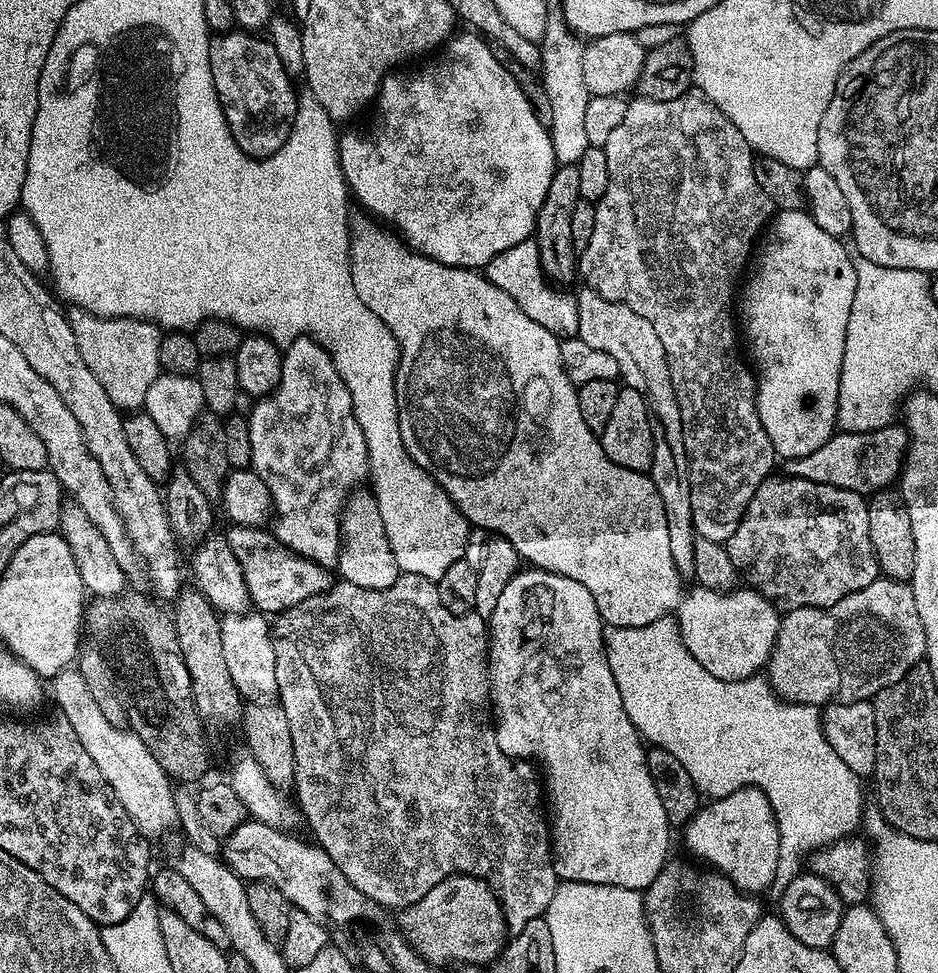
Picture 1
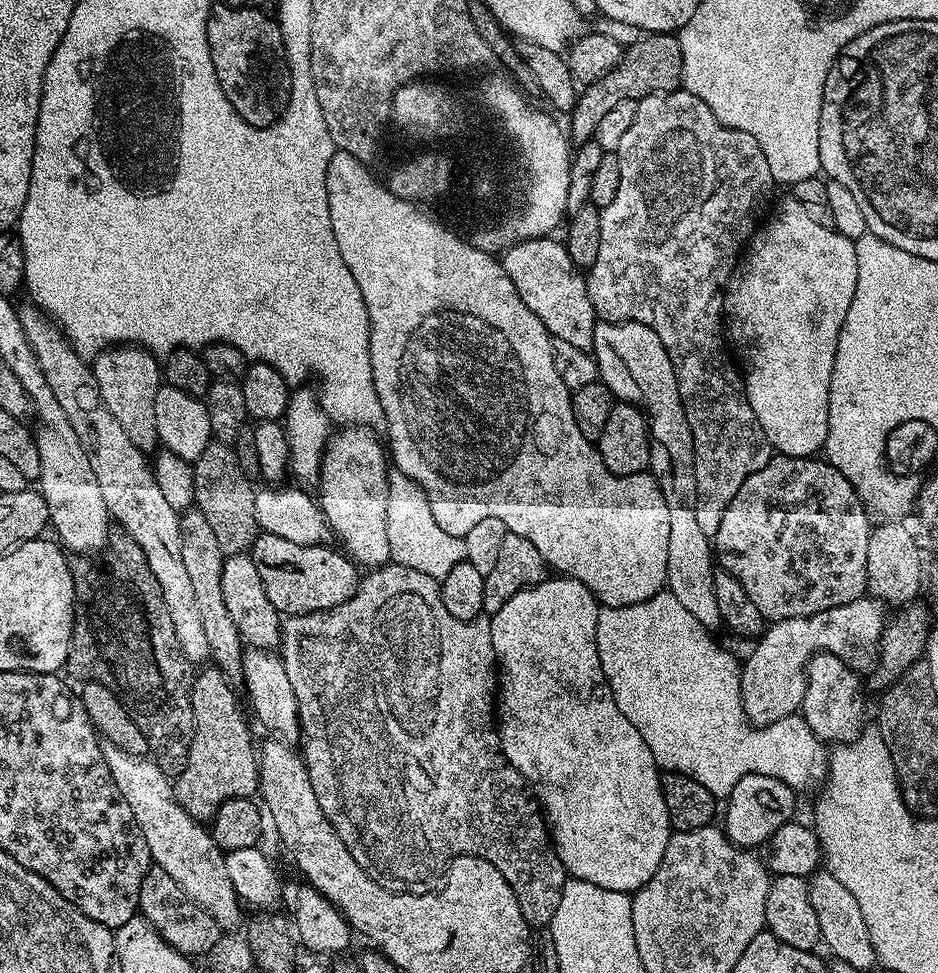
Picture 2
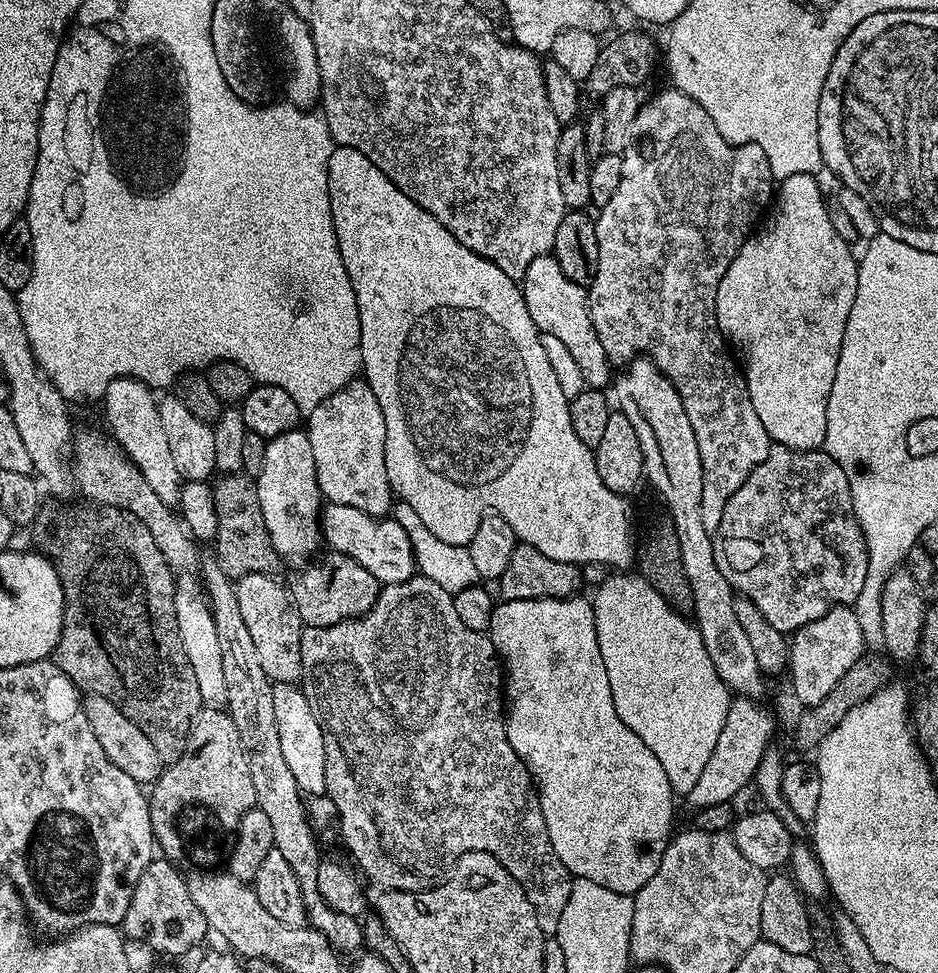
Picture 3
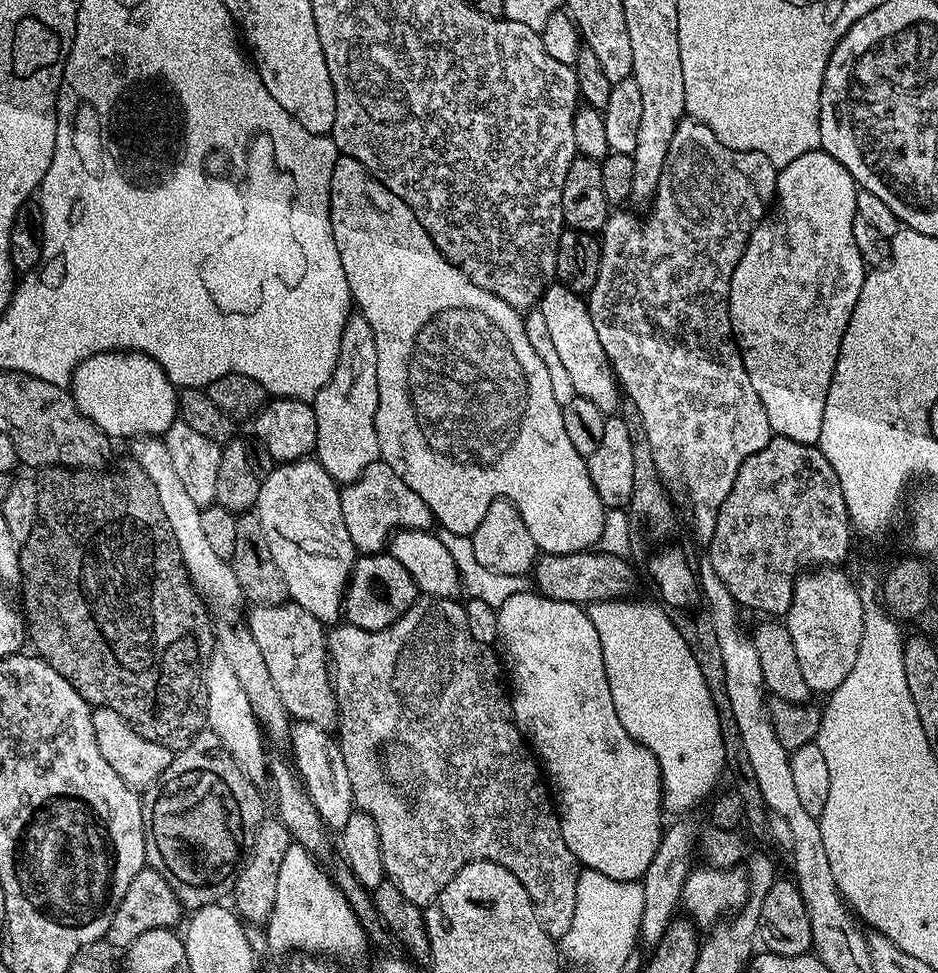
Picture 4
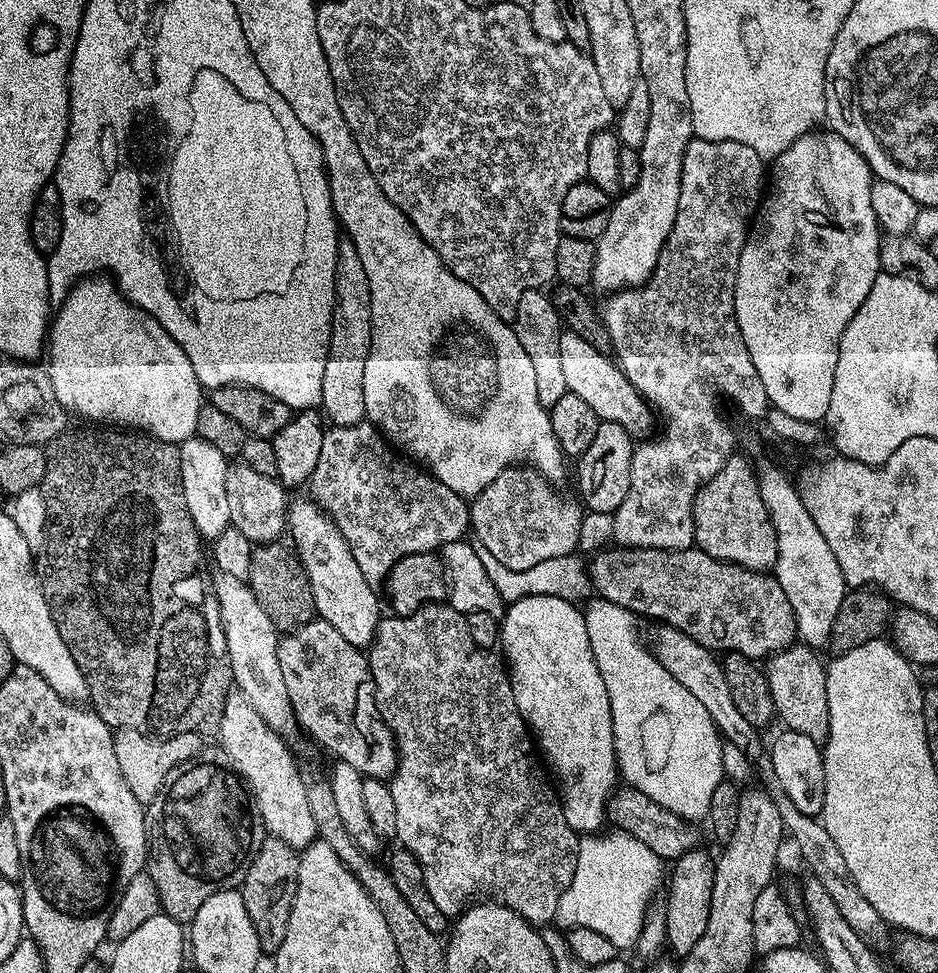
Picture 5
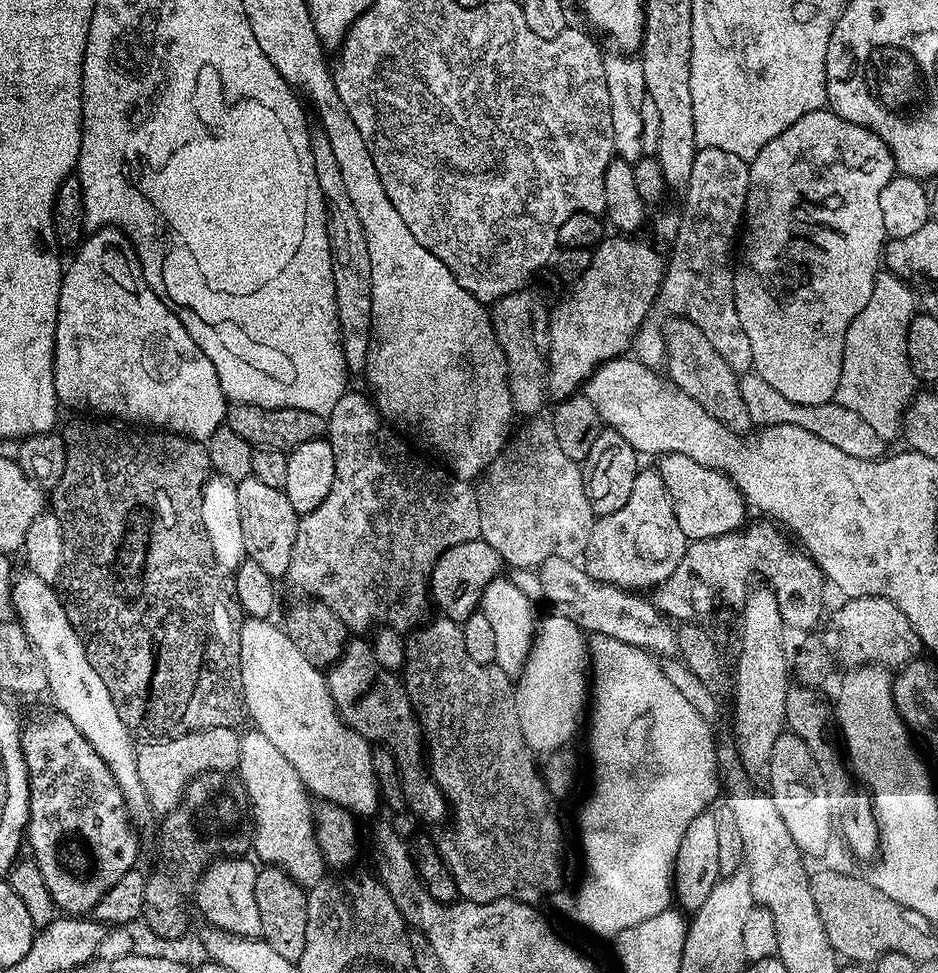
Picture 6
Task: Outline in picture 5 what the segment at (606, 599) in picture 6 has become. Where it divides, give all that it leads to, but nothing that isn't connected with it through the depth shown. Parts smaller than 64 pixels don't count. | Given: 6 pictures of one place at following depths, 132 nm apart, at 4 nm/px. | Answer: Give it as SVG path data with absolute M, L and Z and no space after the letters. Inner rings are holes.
M661 625L656 634L656 644L653 645L653 651L656 657L663 664L663 668L671 677L678 680L690 694L694 696L706 707L706 712L715 722L717 728L721 728L724 720L746 720L732 700L731 688L727 682L723 665L713 654L711 649L702 646L696 639L690 638L684 631L676 627Z

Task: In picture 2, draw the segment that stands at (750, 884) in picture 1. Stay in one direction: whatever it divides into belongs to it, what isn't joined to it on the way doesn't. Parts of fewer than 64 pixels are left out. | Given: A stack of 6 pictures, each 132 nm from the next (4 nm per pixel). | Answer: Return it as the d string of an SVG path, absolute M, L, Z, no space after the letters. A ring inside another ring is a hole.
M749 774L743 776L732 788L731 796L727 797L728 809L723 809L722 827L734 843L745 850L756 850L768 843L779 828L791 821L796 808L797 793L773 776Z

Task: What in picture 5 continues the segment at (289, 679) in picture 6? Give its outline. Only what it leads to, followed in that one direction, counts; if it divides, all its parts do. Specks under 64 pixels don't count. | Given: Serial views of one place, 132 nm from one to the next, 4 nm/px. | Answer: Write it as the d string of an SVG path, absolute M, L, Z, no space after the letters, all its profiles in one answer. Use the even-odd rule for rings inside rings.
M216 572L211 581L212 589L216 591L216 600L220 603L220 621L226 634L235 687L246 698L250 698L254 710L262 714L264 721L275 732L289 734L297 731L296 715L292 713L292 703L286 694L286 682L282 680L282 666L278 666L278 633L266 610L258 606L258 598L254 598L252 589L245 581L221 572Z

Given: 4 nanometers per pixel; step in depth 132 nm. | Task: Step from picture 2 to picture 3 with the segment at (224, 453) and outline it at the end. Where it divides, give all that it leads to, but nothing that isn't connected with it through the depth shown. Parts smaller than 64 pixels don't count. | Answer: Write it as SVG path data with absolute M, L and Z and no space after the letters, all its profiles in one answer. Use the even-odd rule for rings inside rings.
M224 474L220 481L212 484L214 504L218 510L218 534L214 541L214 555L222 570L229 578L239 578L246 574L272 574L277 570L278 557L266 530L266 518L262 518L262 506L258 502L255 479L243 474Z

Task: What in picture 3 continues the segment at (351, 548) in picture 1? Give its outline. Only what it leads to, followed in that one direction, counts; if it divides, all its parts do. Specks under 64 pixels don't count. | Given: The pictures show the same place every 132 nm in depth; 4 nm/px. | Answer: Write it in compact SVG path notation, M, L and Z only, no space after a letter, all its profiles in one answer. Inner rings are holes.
M363 378L350 381L345 388L314 406L314 410L307 413L306 424L307 420L306 431L314 452L323 499L328 504L354 506L354 510L362 510L377 518L387 517L393 511L394 497L386 478L386 418L382 418L382 406L378 406L378 398L374 398L374 390L370 390L368 381Z

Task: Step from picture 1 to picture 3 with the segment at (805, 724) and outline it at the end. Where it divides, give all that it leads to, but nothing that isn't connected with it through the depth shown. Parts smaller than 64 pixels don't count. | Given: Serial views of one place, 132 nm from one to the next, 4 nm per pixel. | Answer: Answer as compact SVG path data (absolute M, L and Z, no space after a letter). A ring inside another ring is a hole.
M612 574L609 580L604 580L600 584L600 589L593 596L590 596L592 613L594 614L594 626L598 634L598 650L602 650L602 663L606 666L606 678L610 678L610 694L614 694L614 710L618 710L618 718L654 750L654 758L662 762L662 770L666 770L666 778L670 778L670 786L673 793L687 794L693 787L694 782L702 775L702 770L706 766L706 761L710 759L710 754L714 754L714 746L718 742L718 734L722 734L722 726L726 726L726 714L730 703L730 693L728 687L722 682L714 662L710 662L710 654L706 654L706 646L702 642L702 634L697 630L695 623L687 615L681 614L668 604L666 598L658 594L658 590L644 580L639 574Z

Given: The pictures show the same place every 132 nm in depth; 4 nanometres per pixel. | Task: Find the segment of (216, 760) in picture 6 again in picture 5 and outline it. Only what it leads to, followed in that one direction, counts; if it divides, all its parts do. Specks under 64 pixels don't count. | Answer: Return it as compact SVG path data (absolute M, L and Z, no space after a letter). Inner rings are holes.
M117 728L114 732L114 754L118 754L118 770L130 786L130 794L145 806L165 787L166 781L183 765L200 752L201 733L187 732L167 738L153 738L138 734L138 730Z

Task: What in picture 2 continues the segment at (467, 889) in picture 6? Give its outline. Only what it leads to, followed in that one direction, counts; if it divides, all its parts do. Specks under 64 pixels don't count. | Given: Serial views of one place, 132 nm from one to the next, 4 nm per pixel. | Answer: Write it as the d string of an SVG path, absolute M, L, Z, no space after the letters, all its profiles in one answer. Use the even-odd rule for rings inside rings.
M389 562L383 566L373 567L369 572L372 573L369 576L365 575L361 579L360 585L356 588L356 593L346 602L342 602L342 606L334 606L328 612L307 612L306 614L289 616L283 621L280 630L278 655L286 666L286 674L290 677L290 686L294 690L294 698L298 698L302 745L304 744L302 755L304 757L304 764L307 766L308 773L310 774L310 786L314 786L314 795L318 797L318 806L322 806L322 814L326 814L330 826L334 826L338 838L342 838L342 842L346 842L346 850L350 850L354 862L358 862L358 866L362 866L362 870L366 870L366 874L370 874L370 878L374 878L374 882L378 882L390 890L394 890L395 892L427 892L437 883L436 875L439 872L441 875L455 856L481 856L482 858L486 858L486 862L498 866L502 878L506 878L506 882L510 882L510 886L518 898L518 906L522 910L524 921L528 925L536 930L551 925L554 918L554 910L558 910L558 902L562 902L562 890L564 889L566 873L555 848L552 847L552 838L535 792L532 791L523 774L506 758L506 754L500 745L498 724L494 719L494 693L498 688L498 665L496 663L496 655L494 654L494 646L492 645L491 623L484 618L479 620L459 620L458 618L454 618L454 614L447 612L446 606L442 602L442 594L440 593L438 581L433 576L422 574L422 570L410 570L410 566L402 566L395 562Z

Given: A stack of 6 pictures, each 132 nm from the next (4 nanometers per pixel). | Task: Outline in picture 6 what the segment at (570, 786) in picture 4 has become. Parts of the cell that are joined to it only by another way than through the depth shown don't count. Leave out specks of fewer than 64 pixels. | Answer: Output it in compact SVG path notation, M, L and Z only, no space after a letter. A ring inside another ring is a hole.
M551 614L539 623L536 639L533 643L532 650L529 652L528 662L524 668L524 674L518 682L518 699L520 702L520 725L524 731L524 737L527 738L529 745L533 749L539 750L541 748L544 754L551 754L569 747L568 743L575 738L576 735L581 735L582 725L586 720L586 709L590 704L590 657L588 655L589 641L586 639L586 633L583 629L578 627L570 618L566 618L559 614Z

